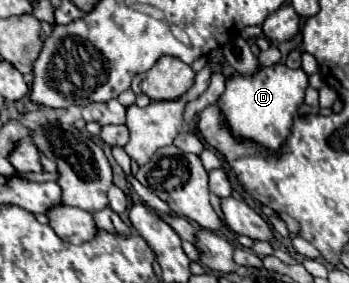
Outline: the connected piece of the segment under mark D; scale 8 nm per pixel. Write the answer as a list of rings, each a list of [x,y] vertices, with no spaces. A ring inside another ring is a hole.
[[[274,64],[268,68],[260,68],[254,76],[238,74],[228,78],[226,92],[220,96],[218,106],[224,112],[226,124],[234,136],[246,136],[248,140],[264,144],[268,152],[276,152],[288,138],[296,110],[304,102],[306,88],[308,74],[302,68],[292,70],[286,64]]]

